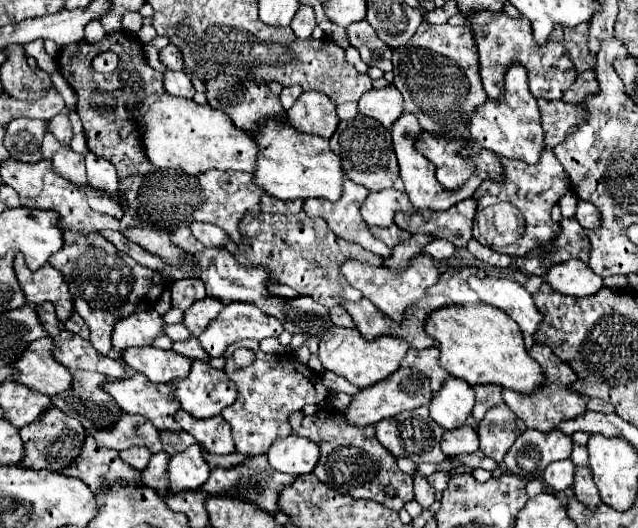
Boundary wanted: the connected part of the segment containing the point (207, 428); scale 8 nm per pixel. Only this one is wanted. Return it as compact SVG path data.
M181 409L177 411L175 421L183 427L183 431L191 433L207 453L231 455L237 451L231 437L231 427L221 415L211 419L195 419Z

